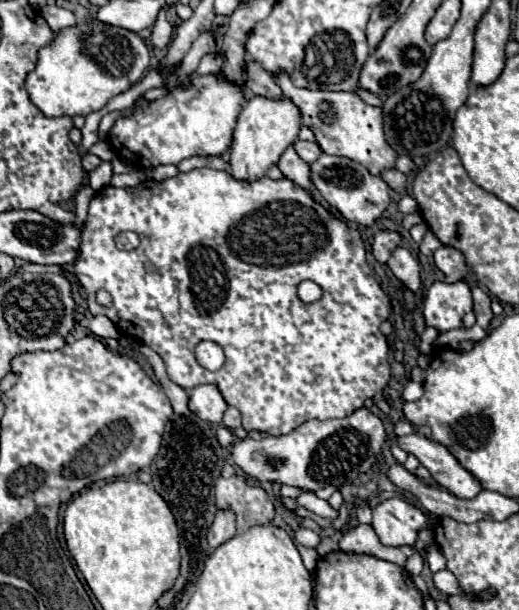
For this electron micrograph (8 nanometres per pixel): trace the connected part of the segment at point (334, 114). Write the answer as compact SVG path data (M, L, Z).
M279 75L277 85L281 87L283 95L297 105L297 109L301 111L301 123L315 133L315 141L323 153L349 157L351 161L365 165L373 175L381 175L385 169L395 167L399 155L387 143L383 131L383 111L379 107L367 105L357 93L299 89L287 75Z

